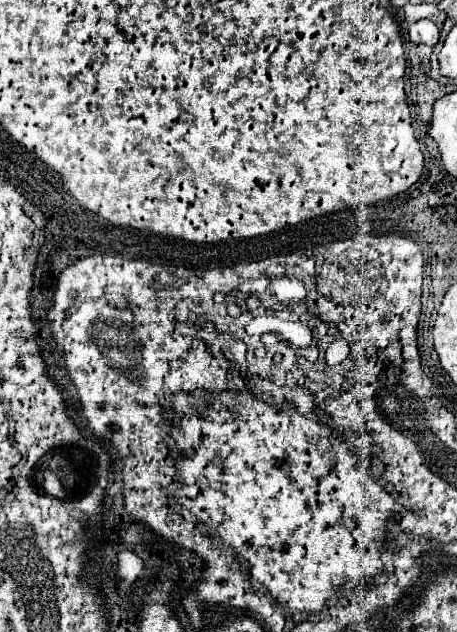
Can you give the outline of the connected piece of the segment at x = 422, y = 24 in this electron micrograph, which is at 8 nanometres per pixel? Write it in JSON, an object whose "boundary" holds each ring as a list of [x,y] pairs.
{"boundary":[[[418,21],[418,23],[412,23],[410,25],[410,31],[408,31],[408,37],[412,43],[422,43],[422,45],[430,45],[434,47],[438,43],[438,37],[440,37],[440,27],[434,25],[432,21]]]}

